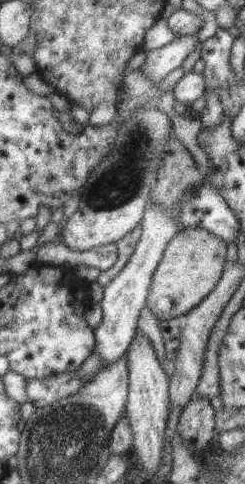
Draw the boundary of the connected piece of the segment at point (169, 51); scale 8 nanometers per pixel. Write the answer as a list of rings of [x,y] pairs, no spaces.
[[[177,34],[171,43],[146,52],[146,62],[138,68],[139,72],[158,85],[168,73],[181,68],[185,57],[188,57],[190,51],[199,43],[195,34]]]

